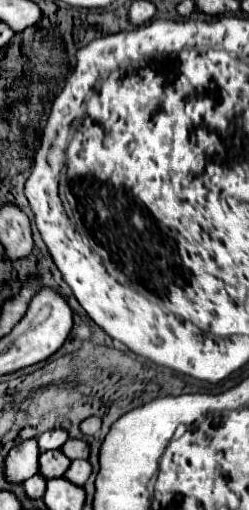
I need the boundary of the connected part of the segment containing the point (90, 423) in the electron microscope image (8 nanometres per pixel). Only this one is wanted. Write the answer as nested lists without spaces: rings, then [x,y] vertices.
[[[90,416],[90,418],[86,418],[86,420],[80,424],[80,430],[82,430],[82,434],[86,434],[86,436],[92,436],[92,434],[96,434],[96,432],[100,430],[100,426],[102,426],[100,418],[96,418],[96,416]]]

